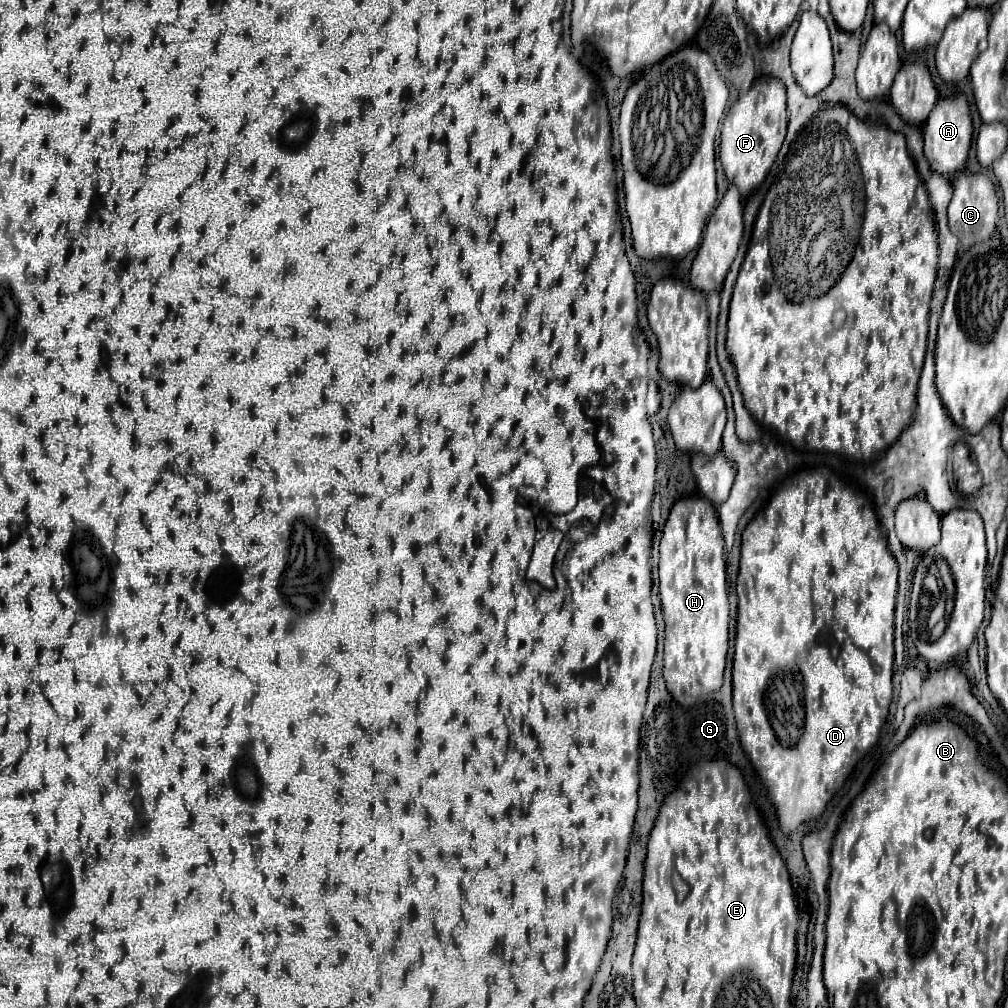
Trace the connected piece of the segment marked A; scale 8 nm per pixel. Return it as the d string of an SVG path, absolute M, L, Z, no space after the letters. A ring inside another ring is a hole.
M963 95L939 99L923 127L923 137L925 137L925 157L929 161L929 167L933 167L933 171L945 177L953 177L959 171L963 171L973 141L973 121L967 99Z

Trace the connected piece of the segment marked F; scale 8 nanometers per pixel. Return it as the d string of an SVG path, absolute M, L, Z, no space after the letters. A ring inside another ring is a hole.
M761 77L751 85L745 95L741 95L733 103L733 107L725 115L719 143L719 159L729 183L733 183L741 191L743 199L749 197L765 181L769 169L777 159L787 129L785 101L787 97L783 83L775 77Z

